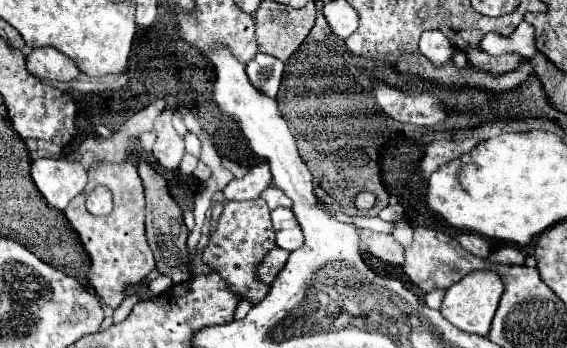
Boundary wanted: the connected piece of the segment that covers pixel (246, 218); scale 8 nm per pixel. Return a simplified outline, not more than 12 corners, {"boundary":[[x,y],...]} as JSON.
{"boundary":[[261,199],[229,201],[203,261],[259,303],[275,233]]}

